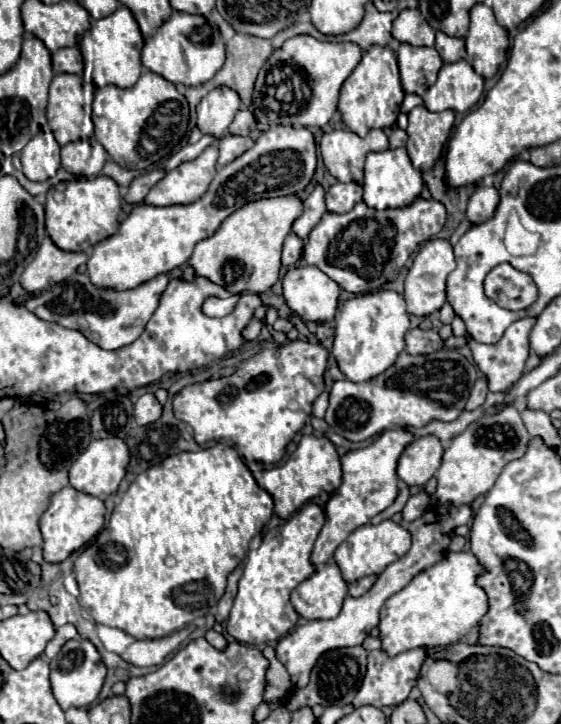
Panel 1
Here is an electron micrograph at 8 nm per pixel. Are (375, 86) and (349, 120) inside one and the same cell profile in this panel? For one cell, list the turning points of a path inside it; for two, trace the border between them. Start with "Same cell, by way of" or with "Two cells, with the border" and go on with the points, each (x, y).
Same cell, by way of (365, 107)

